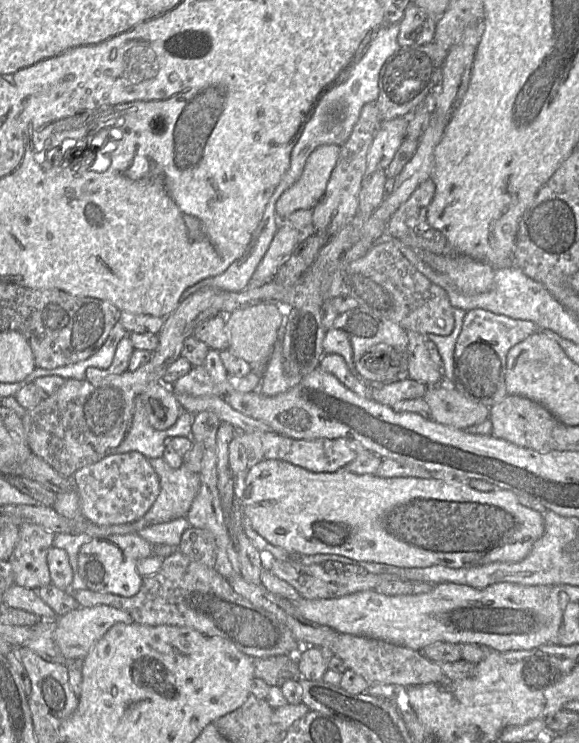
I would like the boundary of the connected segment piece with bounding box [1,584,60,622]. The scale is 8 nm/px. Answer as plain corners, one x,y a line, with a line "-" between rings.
14,584
1,597
8,606
36,614
41,617
43,622
56,622
60,617
40,598
35,590

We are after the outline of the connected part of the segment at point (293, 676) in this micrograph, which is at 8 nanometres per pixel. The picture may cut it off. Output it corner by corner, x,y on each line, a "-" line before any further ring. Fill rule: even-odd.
277,655
255,659
254,676
264,680
269,686
282,686
288,680
299,680
296,655

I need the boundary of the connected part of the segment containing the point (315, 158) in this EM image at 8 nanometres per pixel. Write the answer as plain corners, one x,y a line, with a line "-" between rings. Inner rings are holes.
325,144
309,155
300,178
276,202
278,227
293,212
313,209
317,205
325,193
339,154
340,146

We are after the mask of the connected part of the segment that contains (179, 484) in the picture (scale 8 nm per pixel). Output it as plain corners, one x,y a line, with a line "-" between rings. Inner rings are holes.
163,457
151,458
149,459
149,463
159,476
160,481
160,493
150,510
142,518
132,523
126,523
126,525
121,524
121,526
117,526
120,524
116,524
113,525
115,527
106,527
106,525
90,524
86,528
85,534
94,538
99,536
137,533
144,527
170,522
187,515
200,489
200,474
190,471
184,463
179,468
173,468
163,459

